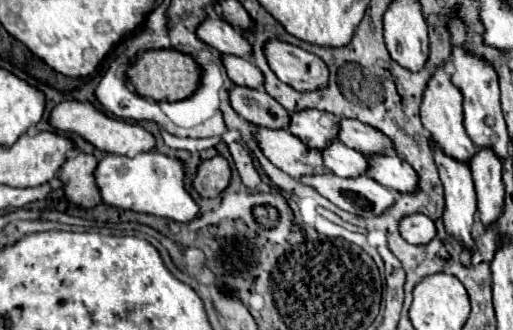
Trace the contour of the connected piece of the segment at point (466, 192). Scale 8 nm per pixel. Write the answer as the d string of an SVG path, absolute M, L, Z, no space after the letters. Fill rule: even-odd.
M434 144L432 148L434 148L434 158L436 158L438 172L440 172L440 180L444 186L444 200L446 200L446 208L442 216L444 228L462 246L468 246L468 250L472 250L476 192L474 192L470 168L468 164L442 154Z

